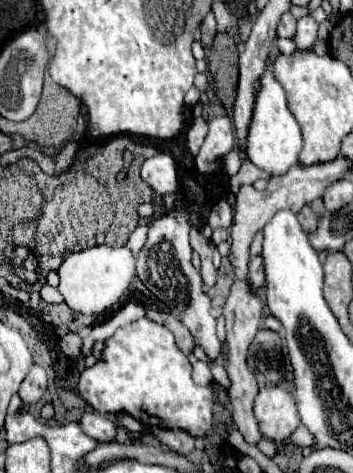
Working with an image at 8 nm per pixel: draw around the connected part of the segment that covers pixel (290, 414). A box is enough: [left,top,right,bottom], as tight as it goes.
[254,385,300,453]

